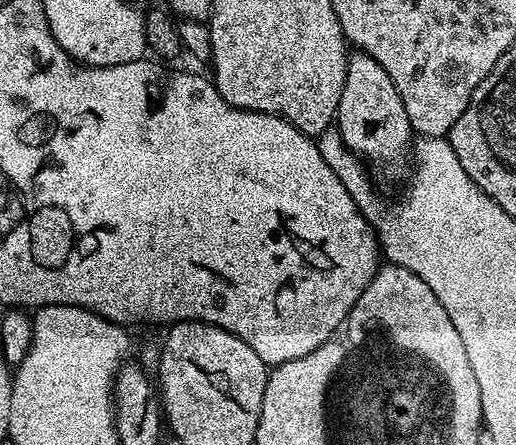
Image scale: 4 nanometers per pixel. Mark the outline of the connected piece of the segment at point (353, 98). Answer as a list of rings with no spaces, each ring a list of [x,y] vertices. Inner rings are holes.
[[[354,51],[346,58],[344,91],[340,91],[336,128],[347,147],[369,166],[379,182],[394,185],[409,178],[412,172],[412,130],[408,111],[404,111],[404,99],[400,99],[396,83],[392,83],[388,71],[384,71],[372,55]]]

